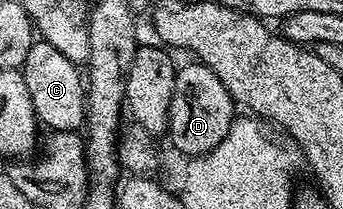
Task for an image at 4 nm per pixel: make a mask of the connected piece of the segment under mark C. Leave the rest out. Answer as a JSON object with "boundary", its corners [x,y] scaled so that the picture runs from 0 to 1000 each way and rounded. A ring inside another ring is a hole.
{"boundary":[[[128,191],[99,196],[96,225],[79,249],[79,287],[67,321],[79,440],[90,459],[96,541],[108,555],[108,579],[122,608],[143,622],[222,622],[233,627],[248,598],[248,440],[251,397],[242,388],[242,354],[230,340],[227,301],[210,297],[172,230],[152,220],[146,201]]]}

